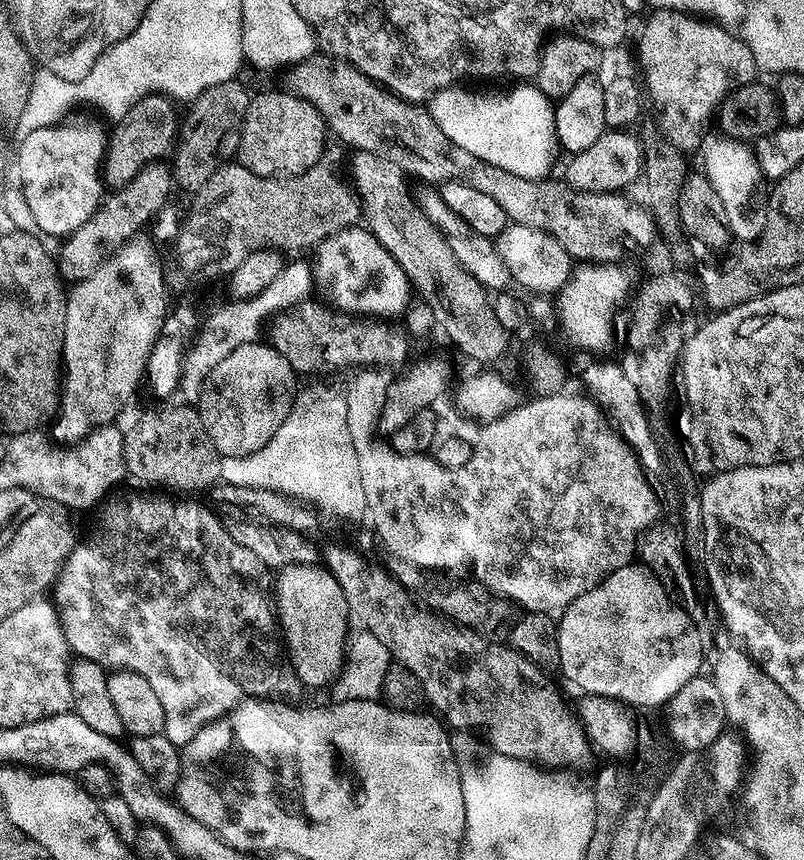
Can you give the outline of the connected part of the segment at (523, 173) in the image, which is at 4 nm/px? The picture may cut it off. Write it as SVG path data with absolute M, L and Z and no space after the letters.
M524 82L521 88L512 88L509 92L475 92L464 86L447 86L437 88L427 101L428 113L438 122L442 134L450 138L450 142L458 142L462 150L470 150L482 162L490 162L490 166L498 166L502 170L510 170L510 174L519 174L522 178L542 180L549 175L552 159L558 153L556 127L554 126L554 104L539 88Z

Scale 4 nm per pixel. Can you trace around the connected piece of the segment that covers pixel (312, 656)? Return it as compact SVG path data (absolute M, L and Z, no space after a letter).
M290 564L286 567L282 567L277 571L275 575L276 583L276 608L278 611L278 620L284 639L284 644L288 653L290 652L290 658L292 660L292 672L297 676L305 687L311 688L311 686L324 686L327 687L332 680L335 679L337 673L340 672L340 667L343 664L344 653L346 651L346 643L348 640L348 620L350 624L350 613L346 606L345 594L342 593L342 588L338 586L337 580L328 572L328 570L318 564Z

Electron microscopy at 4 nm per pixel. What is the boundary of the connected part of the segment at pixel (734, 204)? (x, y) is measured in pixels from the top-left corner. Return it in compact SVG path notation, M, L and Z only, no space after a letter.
M715 134L716 136L705 135L701 139L698 149L702 174L714 186L718 193L718 199L722 201L724 220L728 224L728 231L733 237L736 236L740 242L751 242L758 239L763 228L763 217L752 209L752 199L756 196L756 187L762 181L760 161L757 153L748 149L745 141L735 136Z

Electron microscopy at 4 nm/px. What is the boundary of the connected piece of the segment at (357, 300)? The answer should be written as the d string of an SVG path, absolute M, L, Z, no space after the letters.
M344 226L339 230L330 233L325 240L320 241L314 249L316 255L316 265L311 265L311 273L315 283L320 284L320 288L326 295L332 296L330 301L333 309L344 314L351 314L356 318L388 318L384 316L401 315L400 310L400 284L388 273L390 268L390 257L388 251L374 238L374 234L369 232L364 226Z

